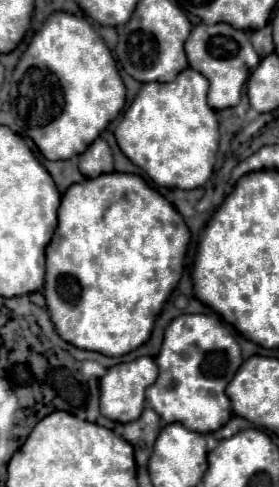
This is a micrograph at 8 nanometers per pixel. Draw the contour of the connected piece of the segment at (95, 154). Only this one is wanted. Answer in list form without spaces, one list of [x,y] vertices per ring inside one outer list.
[[[96,139],[88,151],[80,155],[80,173],[84,177],[98,177],[104,173],[112,173],[112,151],[104,139]]]

